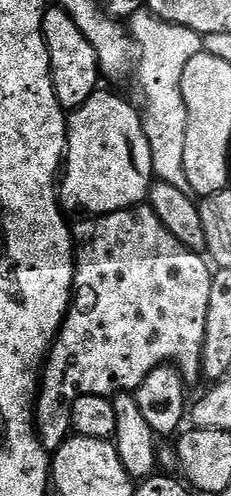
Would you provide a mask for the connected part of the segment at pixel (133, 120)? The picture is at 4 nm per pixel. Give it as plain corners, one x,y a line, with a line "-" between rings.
105,89
97,90
82,106
67,116
68,150
62,167
62,182
58,187
58,198
65,212
84,211
85,216
109,215
141,206
149,198
154,182
150,141
144,132
141,112
136,111
124,99
111,95

